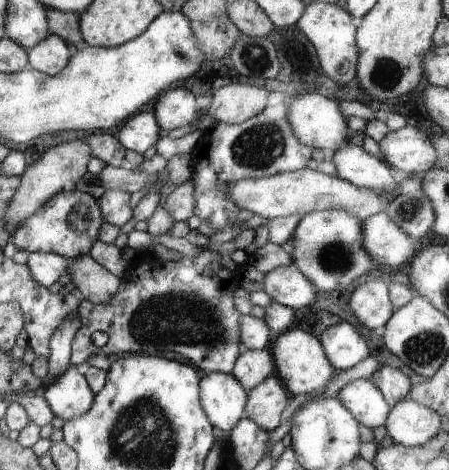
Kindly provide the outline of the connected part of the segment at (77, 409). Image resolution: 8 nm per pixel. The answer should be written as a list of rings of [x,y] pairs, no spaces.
[[[72,365],[62,376],[52,380],[43,393],[54,415],[65,422],[83,415],[96,399],[87,378],[77,368],[78,366]]]

